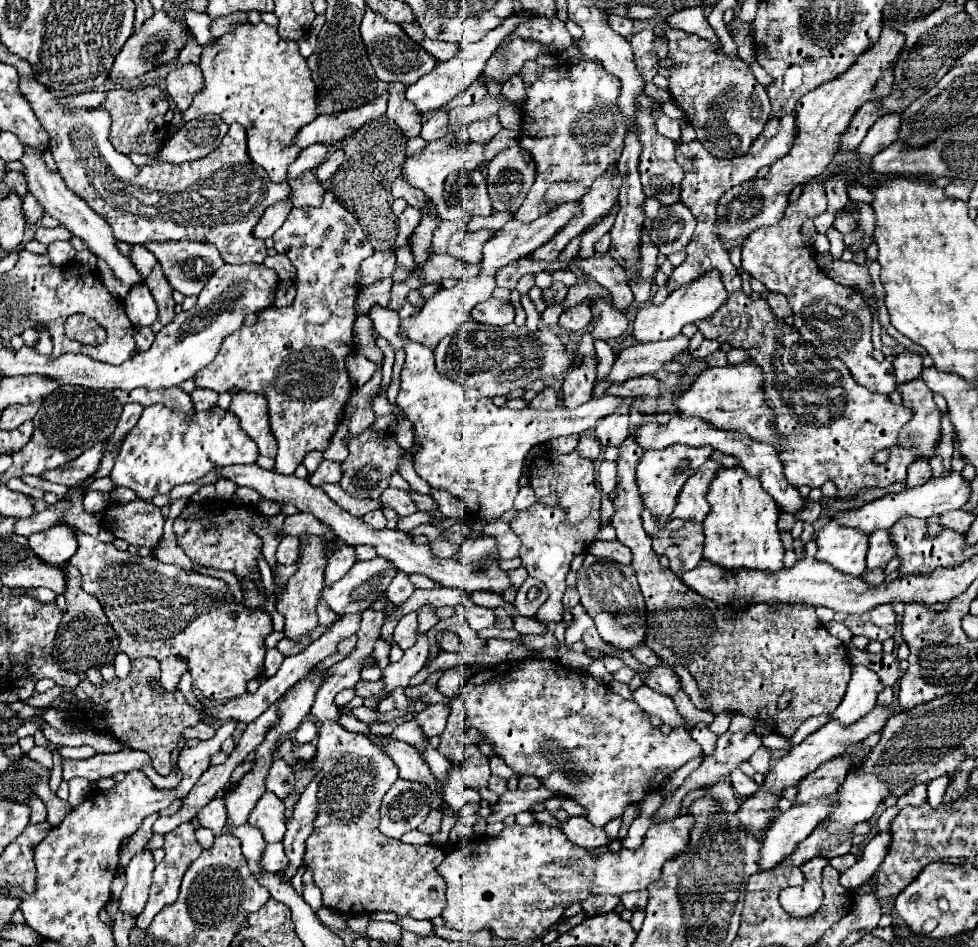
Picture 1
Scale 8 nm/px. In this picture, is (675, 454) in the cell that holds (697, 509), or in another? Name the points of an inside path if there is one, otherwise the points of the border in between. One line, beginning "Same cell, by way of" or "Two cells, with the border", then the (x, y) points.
Two cells, with the border (669, 520), (673, 506), (676, 506), (677, 494), (680, 493), (681, 486), (684, 486), (684, 483), (706, 461), (710, 460)

